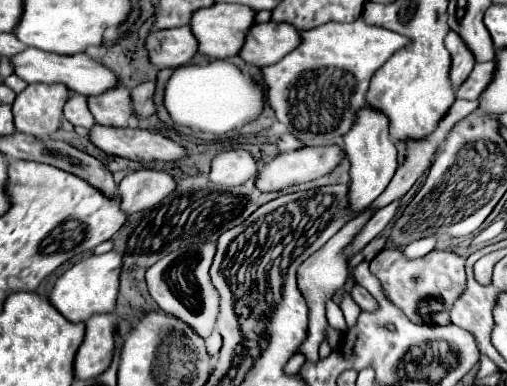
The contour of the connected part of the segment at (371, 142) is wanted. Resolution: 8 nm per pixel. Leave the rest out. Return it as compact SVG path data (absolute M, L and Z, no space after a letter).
M367 105L359 111L359 117L357 117L353 129L349 133L345 133L343 141L345 141L343 151L345 151L347 159L351 161L347 209L355 213L355 211L369 207L385 191L385 187L393 179L395 169L397 169L397 149L395 149L393 141L389 139L387 117L371 107L367 107Z

